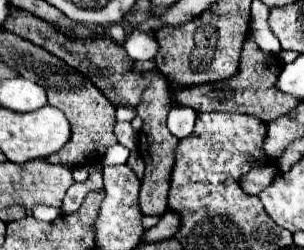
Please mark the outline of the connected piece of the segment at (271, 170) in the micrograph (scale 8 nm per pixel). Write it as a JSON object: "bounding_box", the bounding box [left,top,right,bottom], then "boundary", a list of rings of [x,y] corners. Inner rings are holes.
{"bounding_box":[240,165,278,195],"boundary":[[[262,165],[262,167],[254,167],[252,171],[248,171],[242,179],[240,179],[240,187],[244,193],[248,195],[258,195],[270,181],[272,177],[278,173],[278,169],[274,165]]]}

